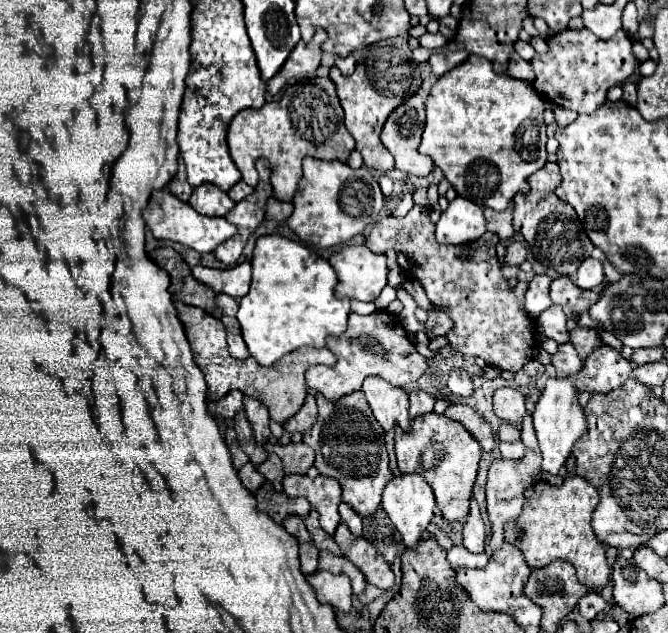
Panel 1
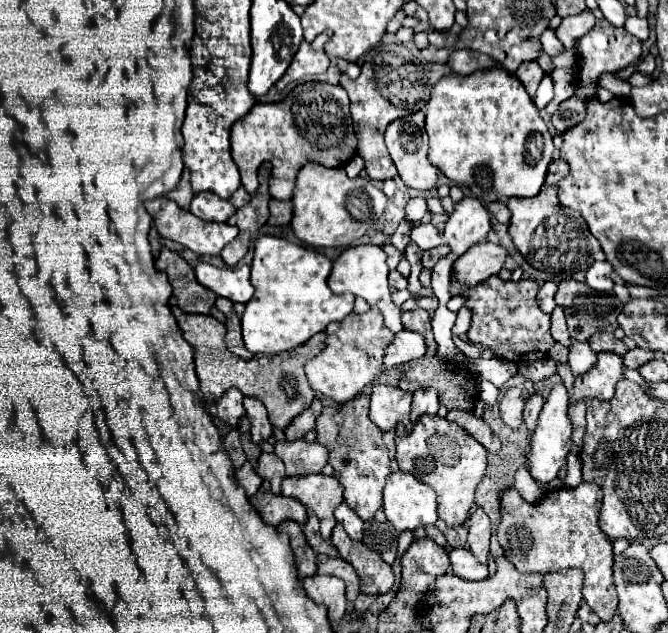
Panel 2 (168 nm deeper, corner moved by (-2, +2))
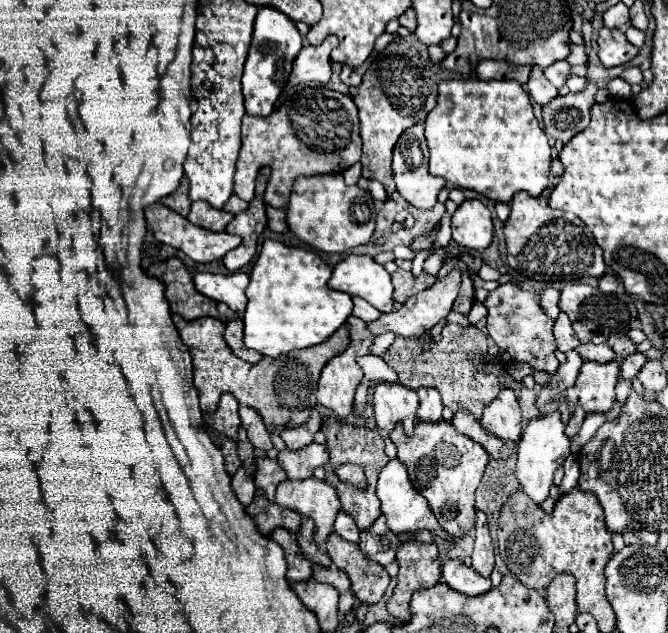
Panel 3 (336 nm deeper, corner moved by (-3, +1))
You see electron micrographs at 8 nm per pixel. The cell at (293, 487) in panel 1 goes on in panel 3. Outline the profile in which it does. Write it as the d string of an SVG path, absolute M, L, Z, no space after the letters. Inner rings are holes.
M316 478L286 480L276 490L276 504L312 518L314 540L318 546L324 548L326 538L332 532L336 514L340 510L336 488Z

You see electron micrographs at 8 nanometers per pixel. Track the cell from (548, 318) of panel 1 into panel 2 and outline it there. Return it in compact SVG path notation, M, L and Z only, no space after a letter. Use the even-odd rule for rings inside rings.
M557 305L555 311L551 313L551 335L555 341L559 341L561 345L569 347L571 345L571 337L567 333L567 323L565 323L565 315L563 309Z

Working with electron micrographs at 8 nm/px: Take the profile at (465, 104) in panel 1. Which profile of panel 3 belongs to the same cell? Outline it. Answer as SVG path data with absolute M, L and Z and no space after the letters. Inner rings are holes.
M444 80L438 86L438 102L426 118L426 142L430 150L430 174L460 188L474 190L496 202L510 202L520 190L540 196L548 182L552 148L548 136L540 128L528 94L512 80Z

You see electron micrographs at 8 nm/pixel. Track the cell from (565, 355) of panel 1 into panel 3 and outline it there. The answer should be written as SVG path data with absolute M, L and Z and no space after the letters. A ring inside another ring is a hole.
M580 344L576 350L582 354L584 360L594 360L600 364L612 362L616 358L616 354L608 344Z

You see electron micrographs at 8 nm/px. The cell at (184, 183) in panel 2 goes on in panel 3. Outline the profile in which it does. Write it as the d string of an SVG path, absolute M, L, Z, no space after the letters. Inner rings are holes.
M186 176L182 178L178 190L176 190L174 194L166 196L166 198L162 200L162 204L164 204L166 208L174 210L174 212L180 214L180 216L186 216L186 214L190 212L190 204L192 204L192 200L188 198L188 178L186 178Z

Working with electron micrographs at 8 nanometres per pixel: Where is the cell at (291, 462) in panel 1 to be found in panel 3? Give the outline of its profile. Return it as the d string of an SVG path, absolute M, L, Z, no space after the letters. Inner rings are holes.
M312 442L310 446L296 452L282 450L278 454L278 462L290 480L304 480L310 478L318 466L324 466L328 462L328 446Z

